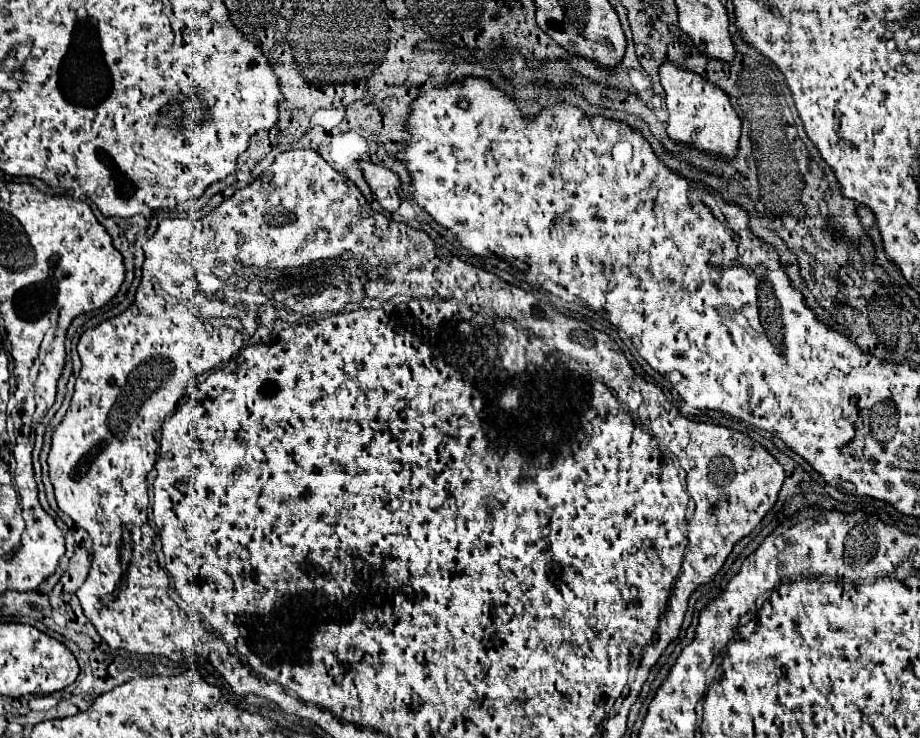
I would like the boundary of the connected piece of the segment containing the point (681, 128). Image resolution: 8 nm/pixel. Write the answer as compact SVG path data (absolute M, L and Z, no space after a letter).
M664 61L658 69L658 75L666 91L668 137L672 141L688 143L702 151L710 151L732 159L738 149L740 121L738 121L738 113L730 105L730 97L726 97L726 93L722 93L722 89L718 89L716 85L710 85L706 77L698 73L690 73L688 69L682 69L672 61Z

